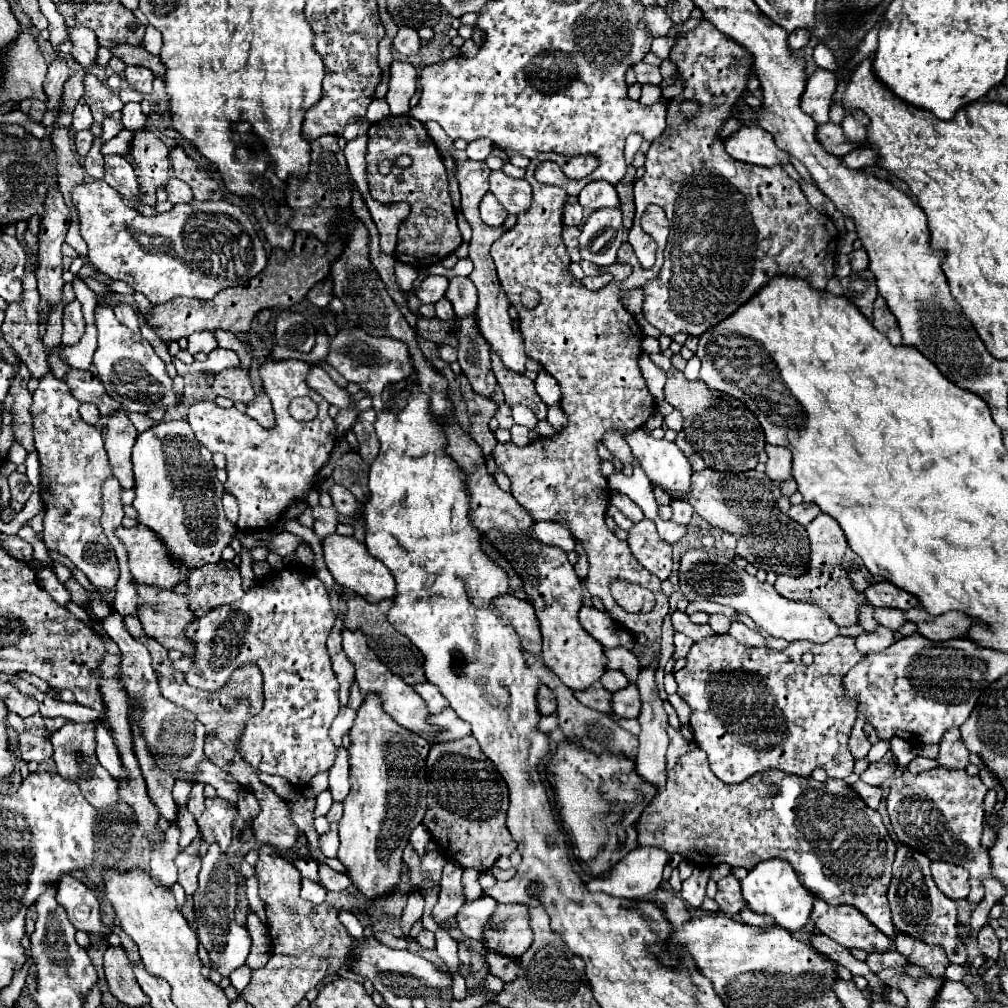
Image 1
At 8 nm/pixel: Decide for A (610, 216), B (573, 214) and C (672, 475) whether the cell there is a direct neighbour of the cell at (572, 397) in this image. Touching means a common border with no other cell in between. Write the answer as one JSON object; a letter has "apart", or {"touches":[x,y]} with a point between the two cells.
{"A":{"touches":[618,249]},"B":{"touches":[562,214]},"C":{"touches":[632,431]}}

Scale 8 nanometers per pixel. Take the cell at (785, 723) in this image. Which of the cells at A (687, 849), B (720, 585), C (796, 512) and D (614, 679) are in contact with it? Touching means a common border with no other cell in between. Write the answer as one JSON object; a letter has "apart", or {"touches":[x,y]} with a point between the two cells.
{"A":{"touches":[739,782]},"B":{"touches":[812,643]},"C":"apart","D":"apart"}

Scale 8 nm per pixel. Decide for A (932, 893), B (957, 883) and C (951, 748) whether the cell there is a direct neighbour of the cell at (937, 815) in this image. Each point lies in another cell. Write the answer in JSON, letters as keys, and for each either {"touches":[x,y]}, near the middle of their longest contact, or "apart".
{"A":{"touches":[916,850]},"B":{"touches":[958,865]},"C":{"touches":[952,767]}}

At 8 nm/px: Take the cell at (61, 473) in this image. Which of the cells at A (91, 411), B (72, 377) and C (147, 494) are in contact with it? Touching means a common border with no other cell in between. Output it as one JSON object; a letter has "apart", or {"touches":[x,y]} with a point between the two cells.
{"A":{"touches":[82,417]},"B":{"touches":[71,390]},"C":"apart"}

